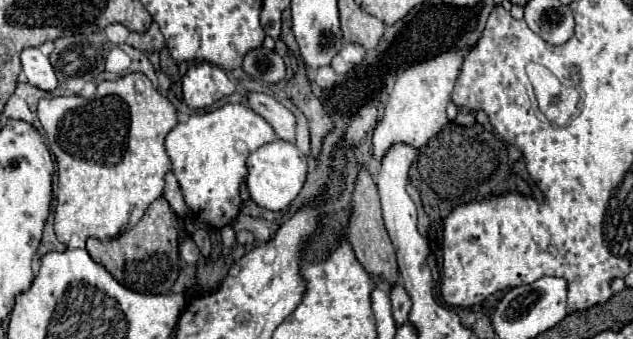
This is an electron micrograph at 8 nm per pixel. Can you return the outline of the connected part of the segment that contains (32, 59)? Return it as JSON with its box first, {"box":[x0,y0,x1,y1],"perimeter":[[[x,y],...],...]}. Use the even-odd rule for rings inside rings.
{"box":[21,47,57,93],"perimeter":[[[37,47],[25,49],[21,53],[21,65],[23,65],[23,73],[27,75],[33,87],[39,87],[41,91],[47,91],[47,93],[51,93],[57,87],[57,77],[53,67]]]}

